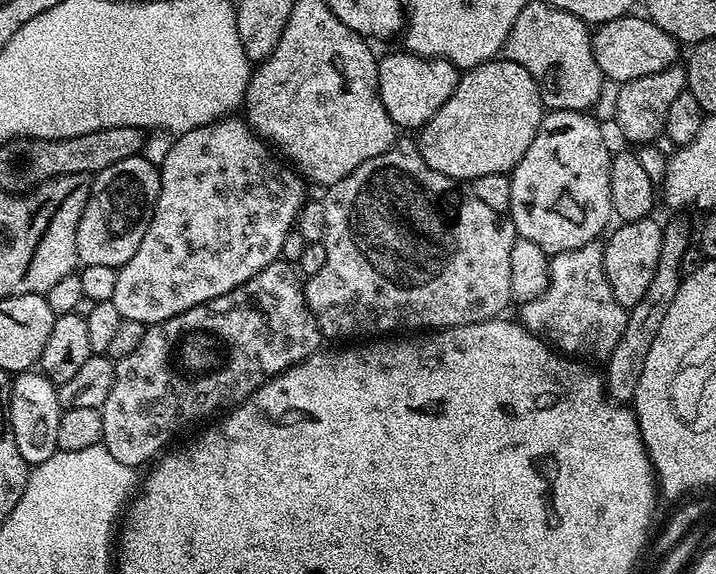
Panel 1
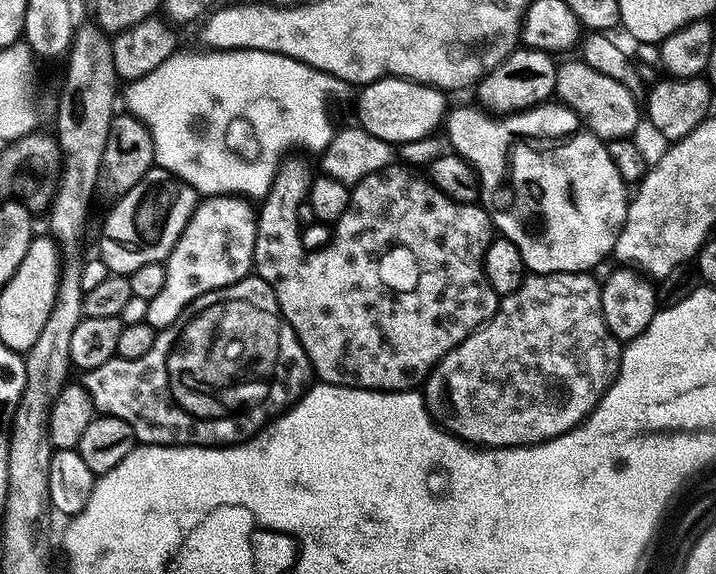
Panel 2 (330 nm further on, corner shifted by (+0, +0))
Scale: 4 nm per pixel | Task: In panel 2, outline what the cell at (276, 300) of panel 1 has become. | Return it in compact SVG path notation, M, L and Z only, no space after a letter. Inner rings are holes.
M255 274L194 298L173 324L157 331L154 346L142 358L113 358L102 366L87 369L83 376L82 383L97 413L122 418L134 430L140 444L202 448L243 444L252 439L265 424L288 411L314 380L306 350L302 350L294 330L286 322L274 290Z

